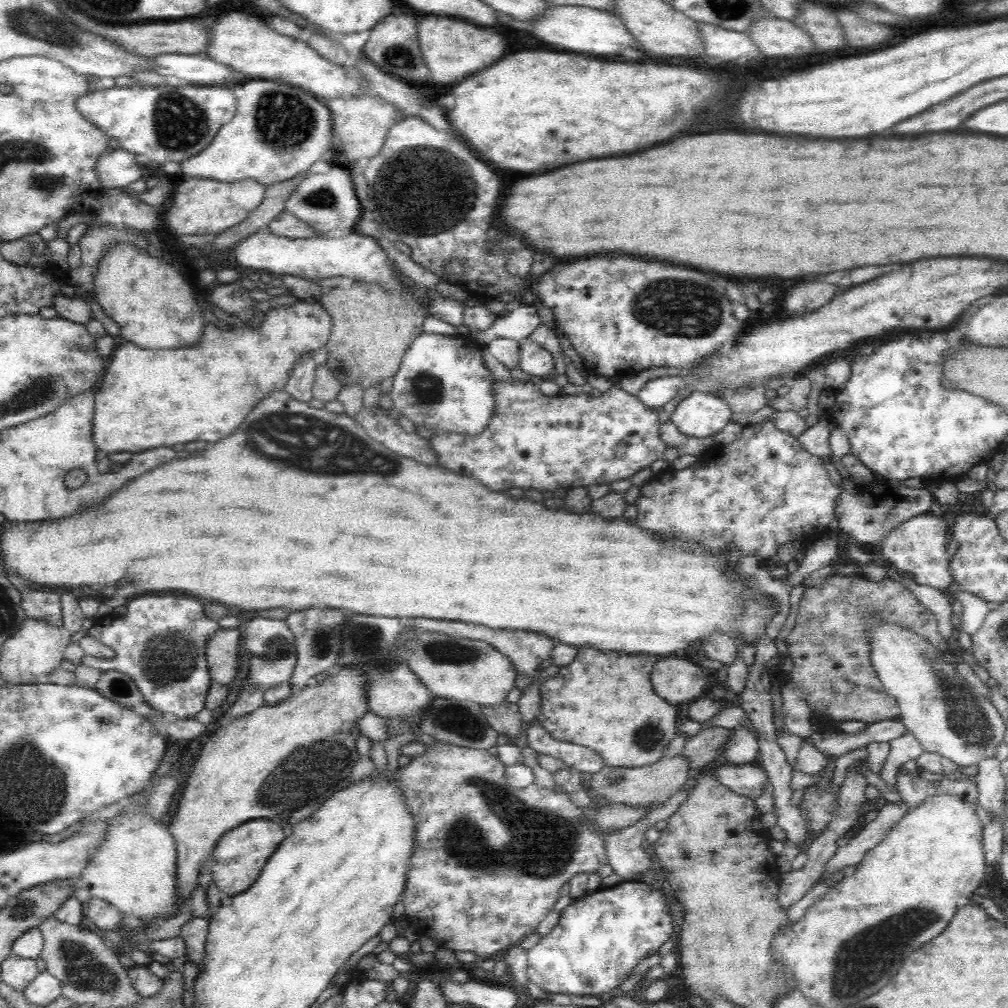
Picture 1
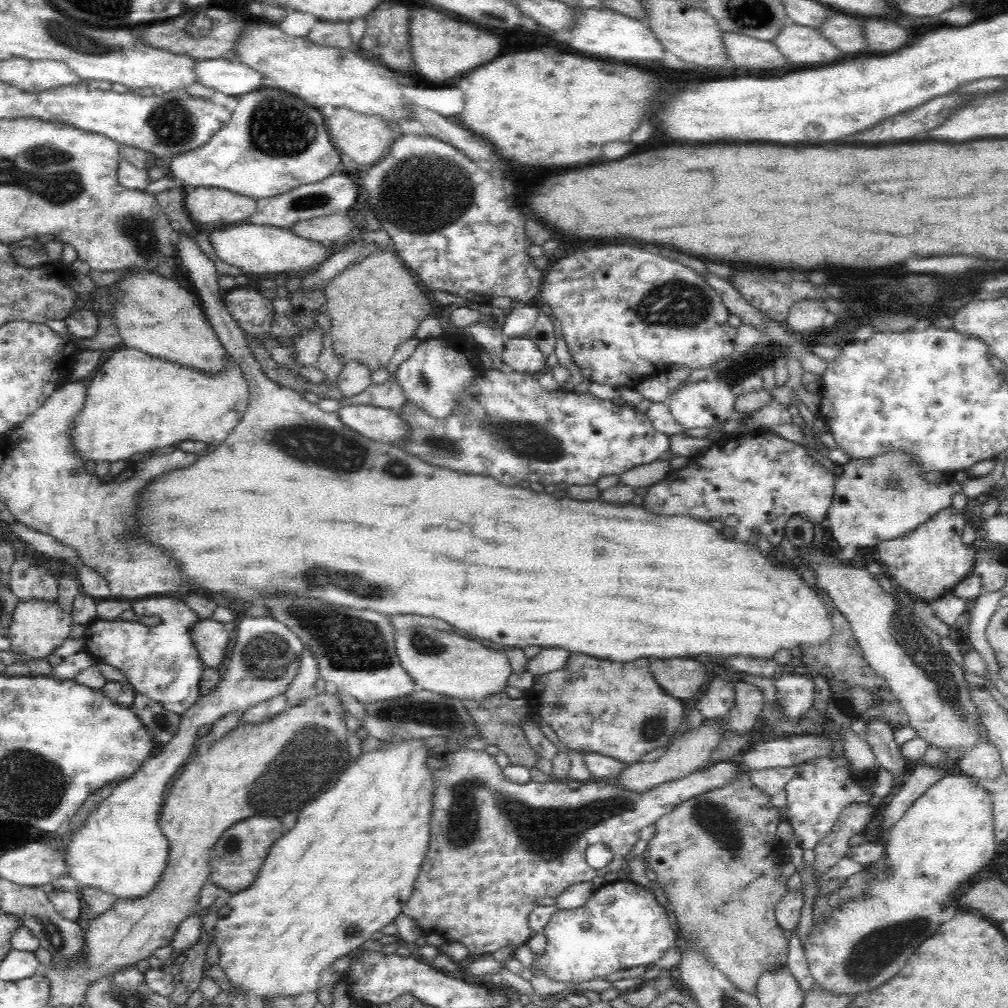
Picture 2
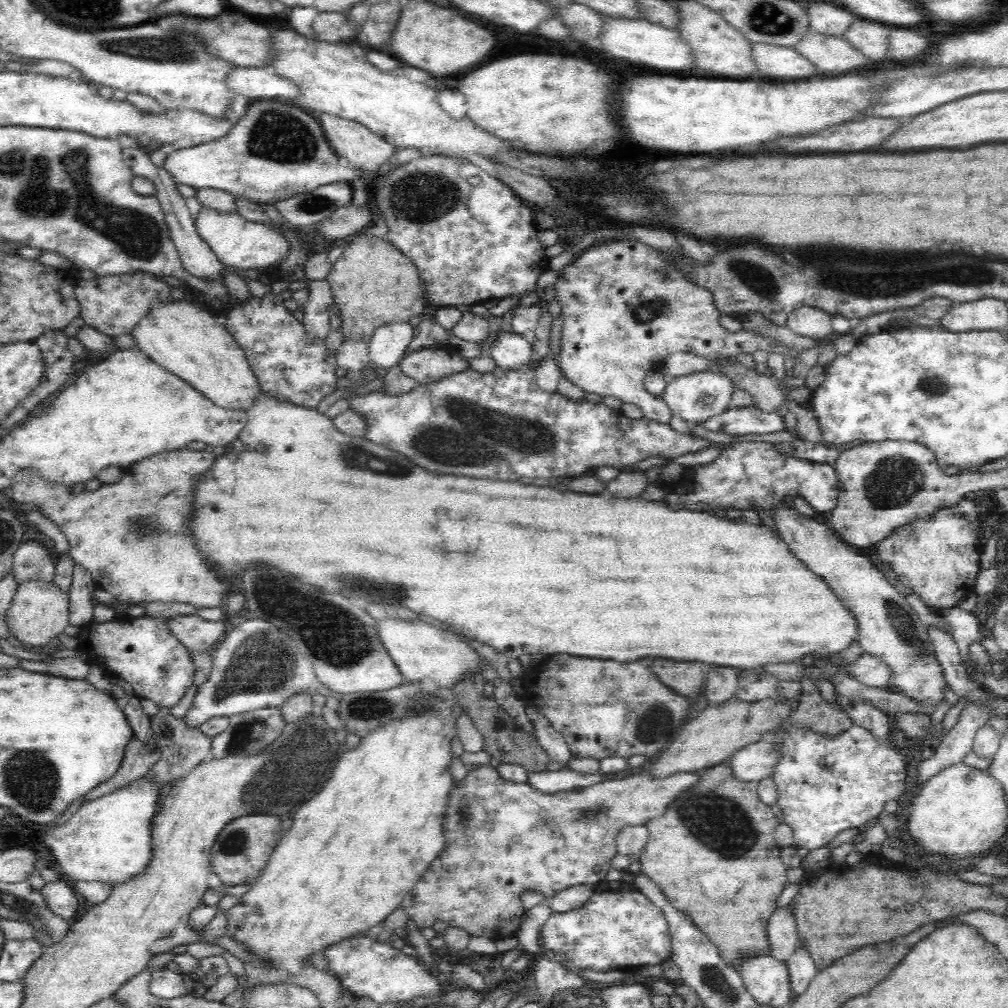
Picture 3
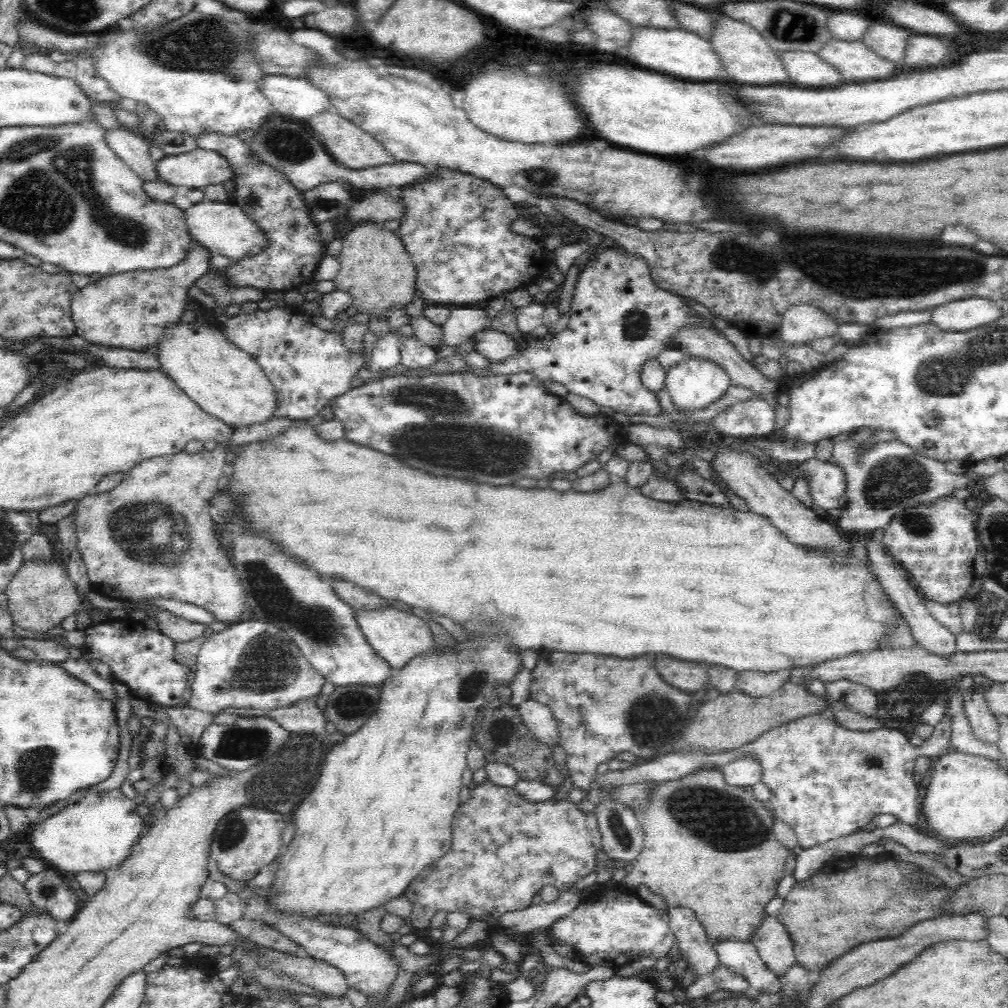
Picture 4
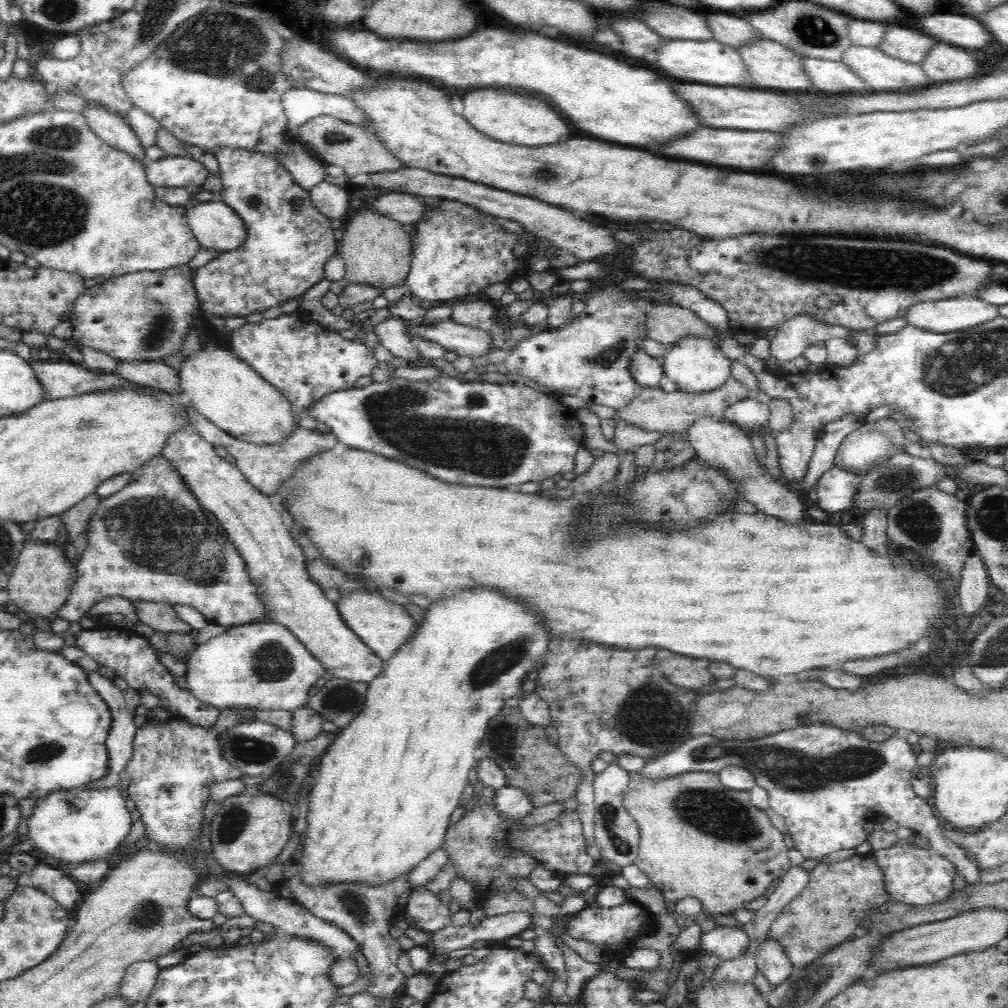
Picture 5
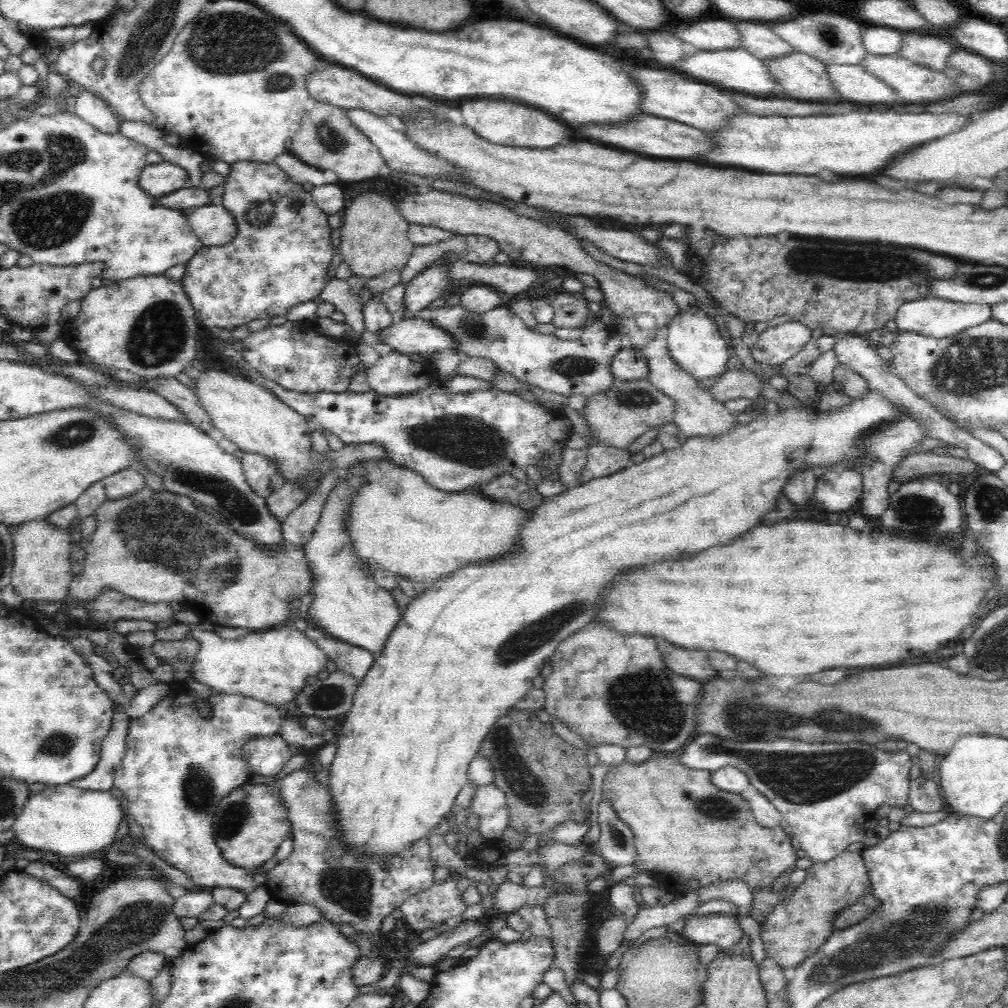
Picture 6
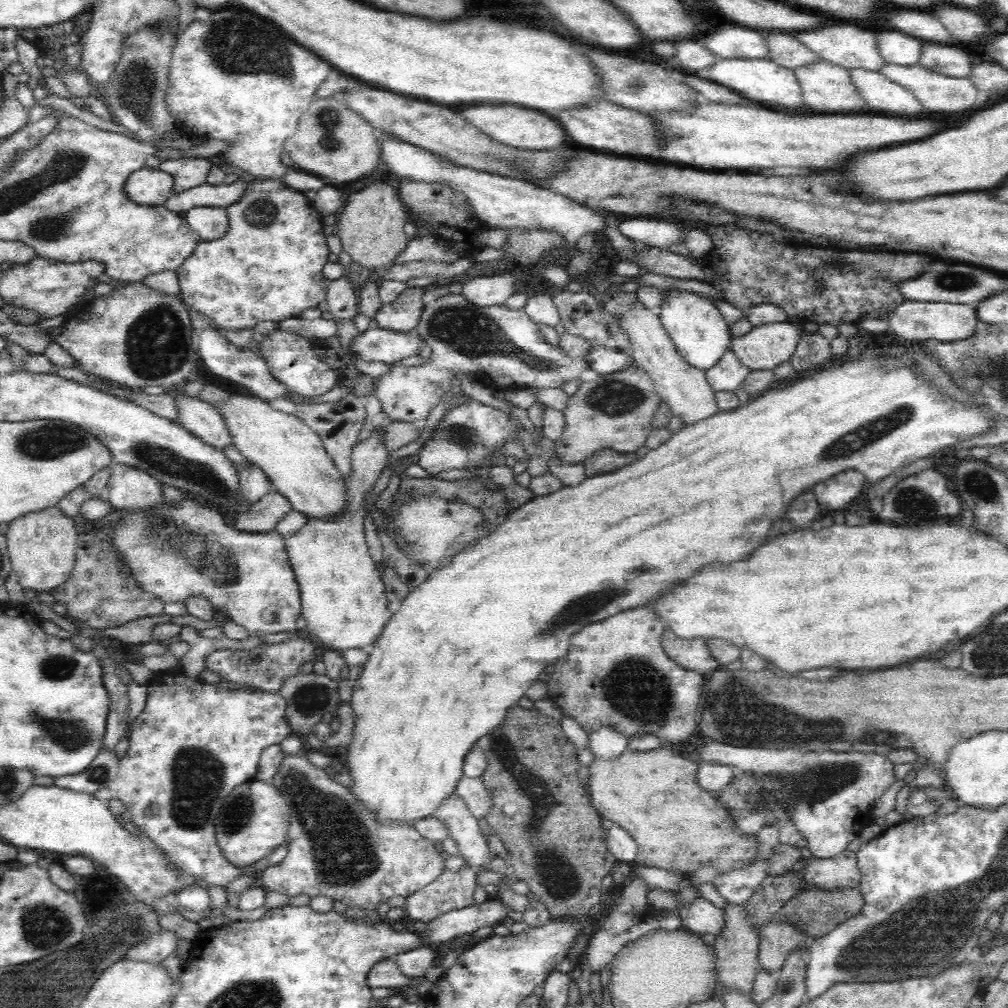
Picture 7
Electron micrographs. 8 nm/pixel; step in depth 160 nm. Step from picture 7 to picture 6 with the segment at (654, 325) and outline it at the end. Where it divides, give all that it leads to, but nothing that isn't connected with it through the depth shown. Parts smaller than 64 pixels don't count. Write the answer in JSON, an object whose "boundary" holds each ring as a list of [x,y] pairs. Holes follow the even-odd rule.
{"boundary":[[[670,354],[662,358],[647,358],[650,362],[650,378],[652,383],[660,392],[673,398],[676,403],[676,412],[673,423],[686,438],[702,437],[713,439],[731,433],[738,424],[736,415],[730,414],[723,404],[720,404],[708,393],[708,389],[700,387],[698,382],[690,375],[685,374],[678,364],[675,364]]]}

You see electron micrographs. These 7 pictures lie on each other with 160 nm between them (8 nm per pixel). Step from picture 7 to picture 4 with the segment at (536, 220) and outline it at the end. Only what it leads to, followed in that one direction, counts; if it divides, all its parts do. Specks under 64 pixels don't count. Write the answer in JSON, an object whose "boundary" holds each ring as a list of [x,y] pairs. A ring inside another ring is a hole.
{"boundary":[[[264,74],[256,87],[275,112],[296,120],[307,122],[320,112],[330,111],[328,95],[304,78]]]}

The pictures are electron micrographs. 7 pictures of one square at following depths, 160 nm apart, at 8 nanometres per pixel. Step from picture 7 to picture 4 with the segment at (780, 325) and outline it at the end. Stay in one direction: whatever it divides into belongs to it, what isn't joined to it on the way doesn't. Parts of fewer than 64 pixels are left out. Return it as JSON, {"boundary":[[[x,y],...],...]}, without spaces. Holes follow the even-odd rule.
{"boundary":[[[811,305],[792,306],[783,314],[779,335],[786,344],[806,344],[837,334],[838,323]]]}

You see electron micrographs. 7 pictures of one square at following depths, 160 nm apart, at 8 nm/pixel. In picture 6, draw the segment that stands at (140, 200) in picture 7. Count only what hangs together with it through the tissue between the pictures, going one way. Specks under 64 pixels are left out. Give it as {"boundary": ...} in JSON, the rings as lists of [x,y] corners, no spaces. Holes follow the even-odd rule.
{"boundary":[[[173,162],[149,163],[140,173],[139,185],[154,197],[186,186],[189,176],[182,166]]]}

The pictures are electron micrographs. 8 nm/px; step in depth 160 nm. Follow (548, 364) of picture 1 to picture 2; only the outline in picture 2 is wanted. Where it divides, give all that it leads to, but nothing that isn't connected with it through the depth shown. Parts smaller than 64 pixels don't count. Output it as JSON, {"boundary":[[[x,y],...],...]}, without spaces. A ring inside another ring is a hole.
{"boundary":[[[526,336],[509,339],[502,358],[507,369],[535,376],[541,374],[545,366],[542,351]]]}

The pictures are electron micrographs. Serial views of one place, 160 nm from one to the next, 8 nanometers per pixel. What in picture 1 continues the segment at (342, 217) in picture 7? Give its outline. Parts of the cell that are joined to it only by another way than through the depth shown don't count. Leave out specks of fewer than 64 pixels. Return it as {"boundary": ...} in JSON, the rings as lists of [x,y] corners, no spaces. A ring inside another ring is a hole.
{"boundary":[[[355,282],[343,284],[325,290],[320,298],[324,309],[331,314],[332,330],[325,346],[327,362],[325,366],[342,387],[360,385],[362,392],[370,387],[380,385],[382,380],[394,378],[400,370],[402,357],[412,341],[423,332],[423,322],[427,317],[426,310],[415,300],[405,300],[401,294],[387,294],[376,284]]]}

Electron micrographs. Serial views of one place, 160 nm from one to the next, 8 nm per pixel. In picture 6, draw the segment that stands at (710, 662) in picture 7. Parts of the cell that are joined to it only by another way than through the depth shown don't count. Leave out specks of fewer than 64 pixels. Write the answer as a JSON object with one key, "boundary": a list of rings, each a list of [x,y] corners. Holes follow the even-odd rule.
{"boundary":[[[664,640],[658,646],[660,646],[660,656],[664,658],[664,664],[674,674],[680,674],[684,678],[692,678],[692,680],[698,680],[698,682],[708,680],[708,678],[718,674],[708,663],[706,652],[680,650],[680,648],[672,646],[670,642],[664,642]]]}

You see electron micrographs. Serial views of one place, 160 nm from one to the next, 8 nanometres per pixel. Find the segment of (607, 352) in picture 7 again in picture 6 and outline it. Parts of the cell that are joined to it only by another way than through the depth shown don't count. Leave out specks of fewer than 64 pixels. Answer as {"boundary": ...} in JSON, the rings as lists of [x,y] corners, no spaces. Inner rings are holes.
{"boundary":[[[629,345],[619,350],[612,359],[612,375],[618,381],[638,382],[638,380],[649,380],[649,360],[638,349]]]}

